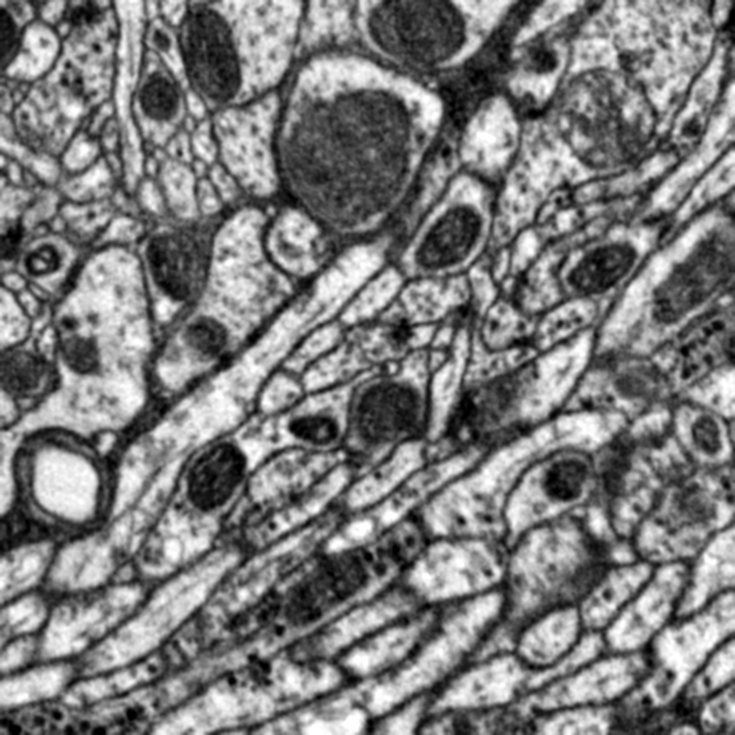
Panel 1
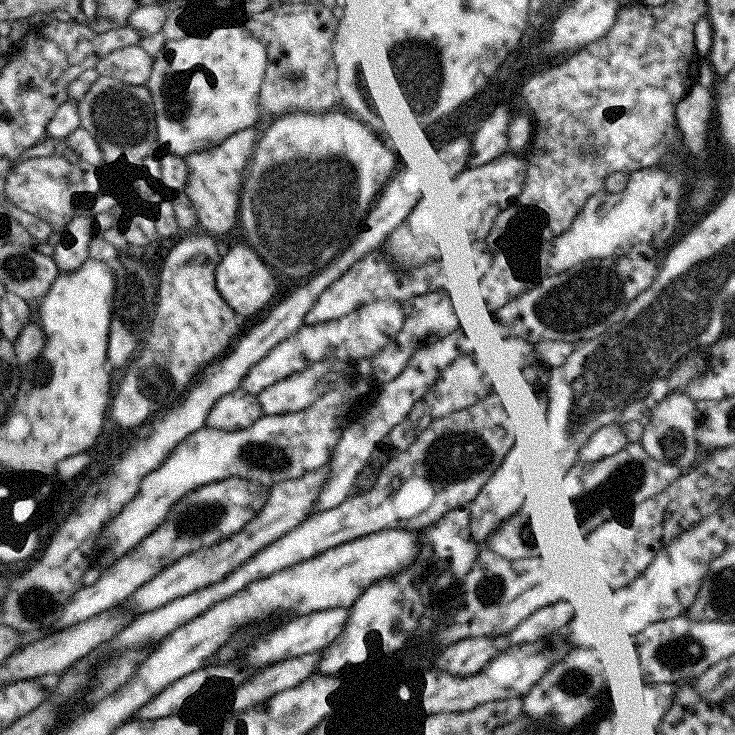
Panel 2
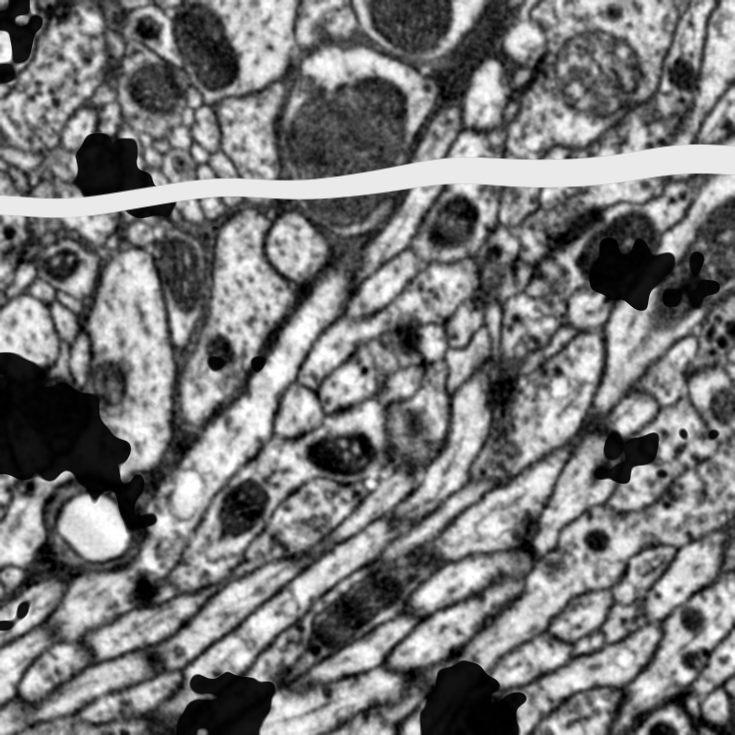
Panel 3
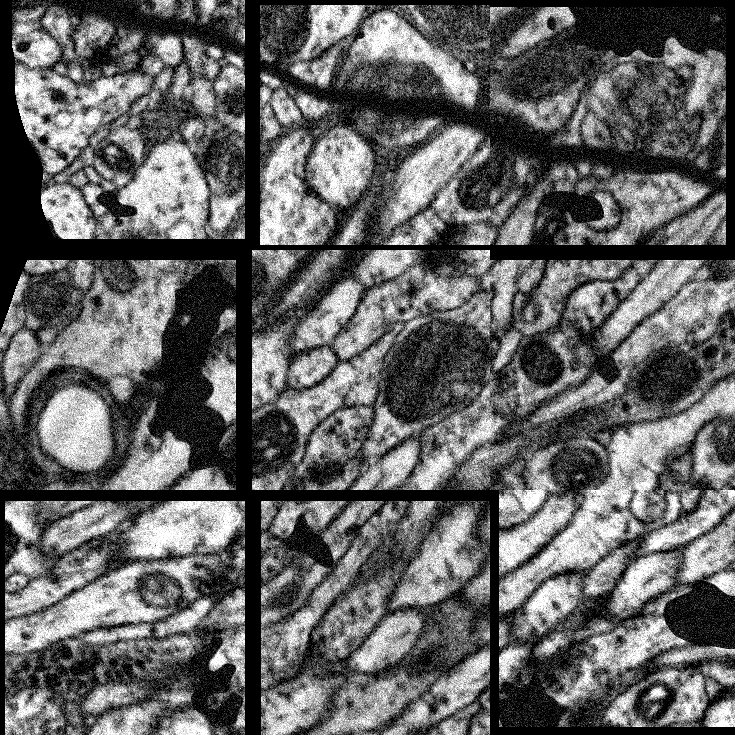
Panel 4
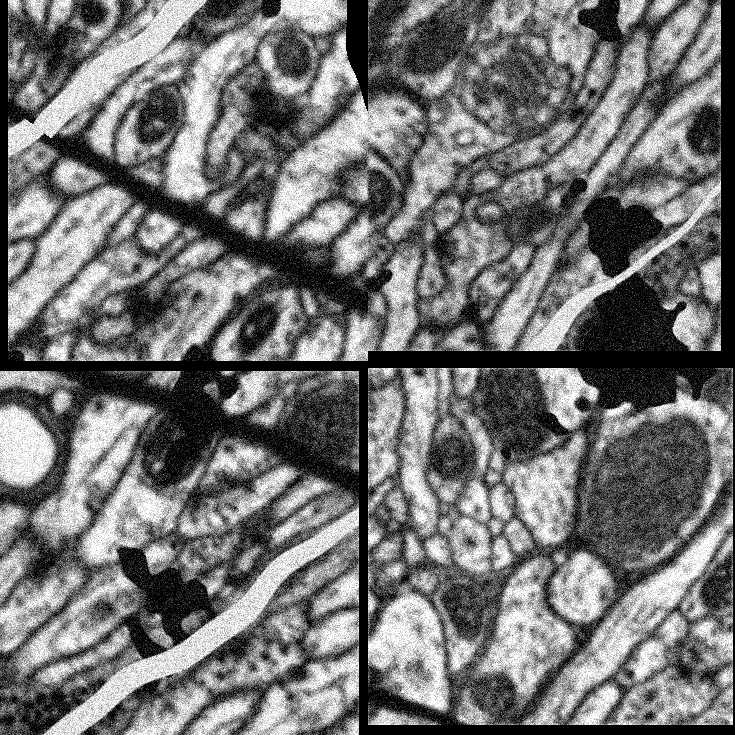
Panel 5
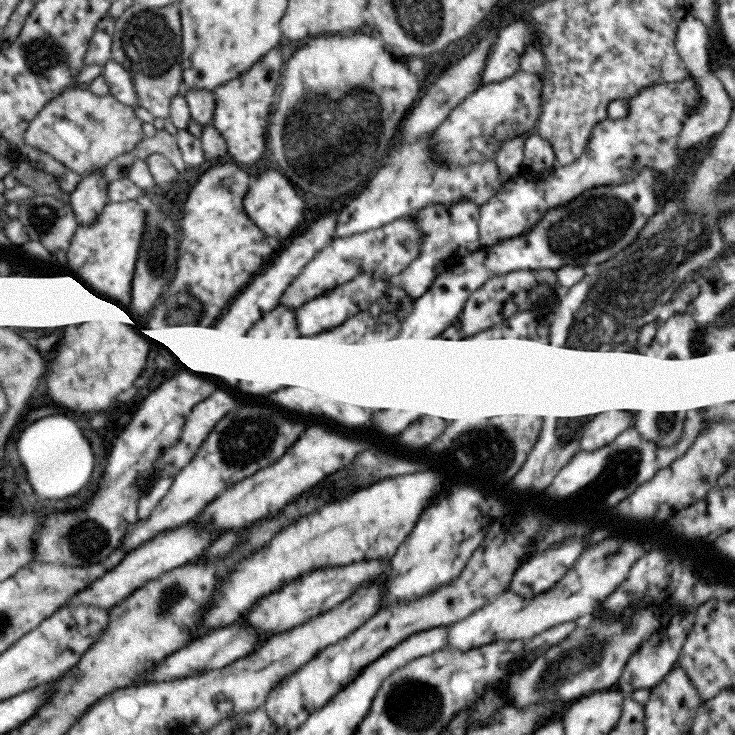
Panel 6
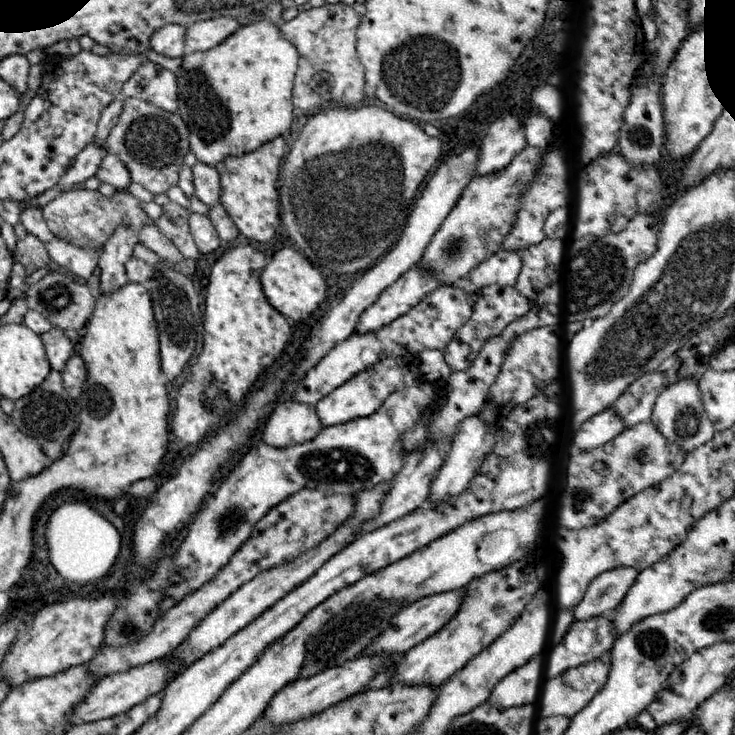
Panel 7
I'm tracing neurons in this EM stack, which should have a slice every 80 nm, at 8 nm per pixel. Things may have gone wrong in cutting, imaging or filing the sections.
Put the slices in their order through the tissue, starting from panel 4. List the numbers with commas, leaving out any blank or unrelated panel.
4, 5, 1, 3, 7, 2, 6

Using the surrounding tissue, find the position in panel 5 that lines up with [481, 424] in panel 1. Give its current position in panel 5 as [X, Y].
[80, 51]

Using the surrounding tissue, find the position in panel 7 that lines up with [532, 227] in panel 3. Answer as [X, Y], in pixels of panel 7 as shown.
[531, 258]

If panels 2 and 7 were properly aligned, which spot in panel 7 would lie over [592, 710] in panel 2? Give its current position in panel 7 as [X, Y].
[672, 672]

